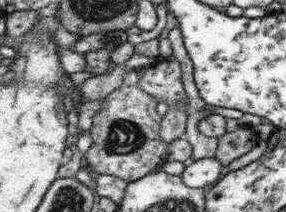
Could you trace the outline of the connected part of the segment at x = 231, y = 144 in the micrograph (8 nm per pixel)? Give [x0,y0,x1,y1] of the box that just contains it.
[214,126,260,166]

